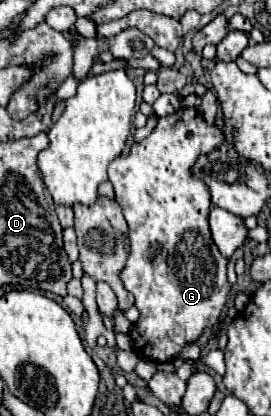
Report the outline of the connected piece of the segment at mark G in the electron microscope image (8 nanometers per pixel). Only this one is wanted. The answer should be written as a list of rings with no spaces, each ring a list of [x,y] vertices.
[[[180,107],[176,113],[160,117],[154,131],[130,147],[128,157],[120,155],[108,167],[108,179],[114,185],[116,201],[120,203],[130,229],[130,257],[120,279],[134,295],[140,311],[140,319],[134,323],[130,337],[134,341],[134,353],[142,359],[152,359],[154,363],[172,361],[184,345],[198,339],[204,327],[218,323],[230,295],[232,287],[226,279],[228,261],[212,241],[208,225],[208,213],[212,207],[210,191],[206,183],[192,173],[198,157],[216,151],[222,143],[224,131],[218,123],[208,123],[194,107]]]

